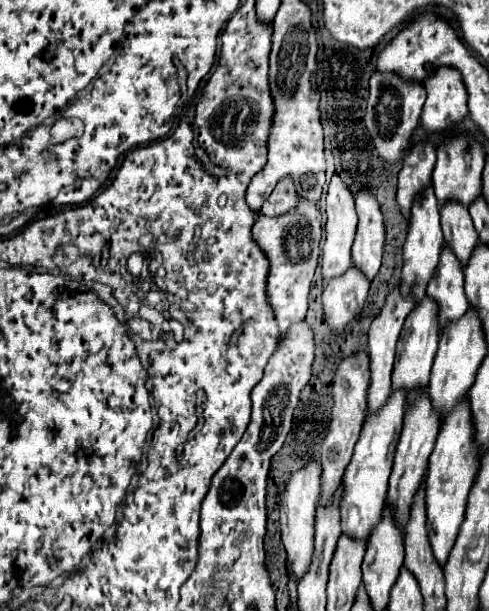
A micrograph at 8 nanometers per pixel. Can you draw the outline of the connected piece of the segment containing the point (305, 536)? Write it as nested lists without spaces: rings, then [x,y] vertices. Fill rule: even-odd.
[[[310,463],[302,471],[294,473],[286,485],[286,491],[280,497],[280,531],[282,531],[282,543],[288,553],[286,569],[296,583],[300,583],[302,575],[308,573],[308,565],[312,565],[318,499],[320,499],[320,465],[318,463]]]

